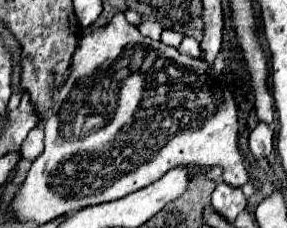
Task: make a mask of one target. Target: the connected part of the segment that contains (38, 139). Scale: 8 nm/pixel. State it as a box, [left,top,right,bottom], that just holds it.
[20,125,44,161]

